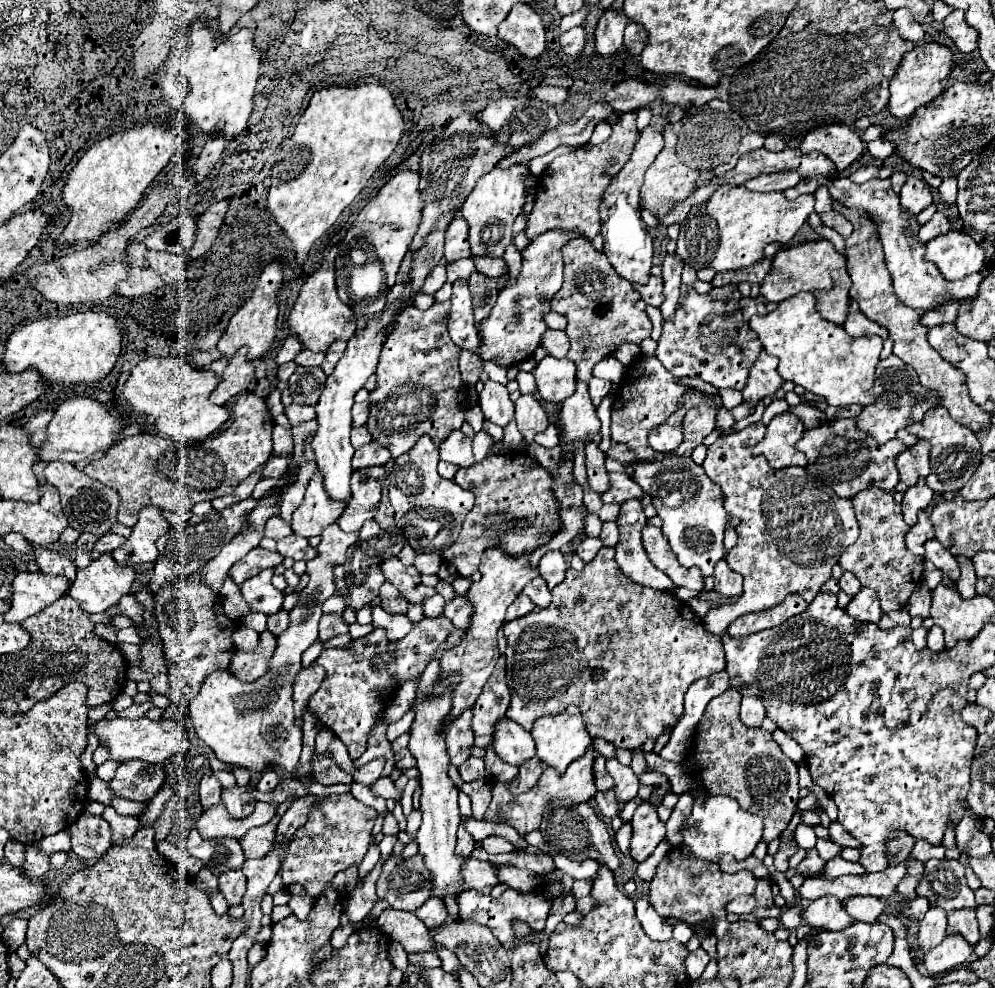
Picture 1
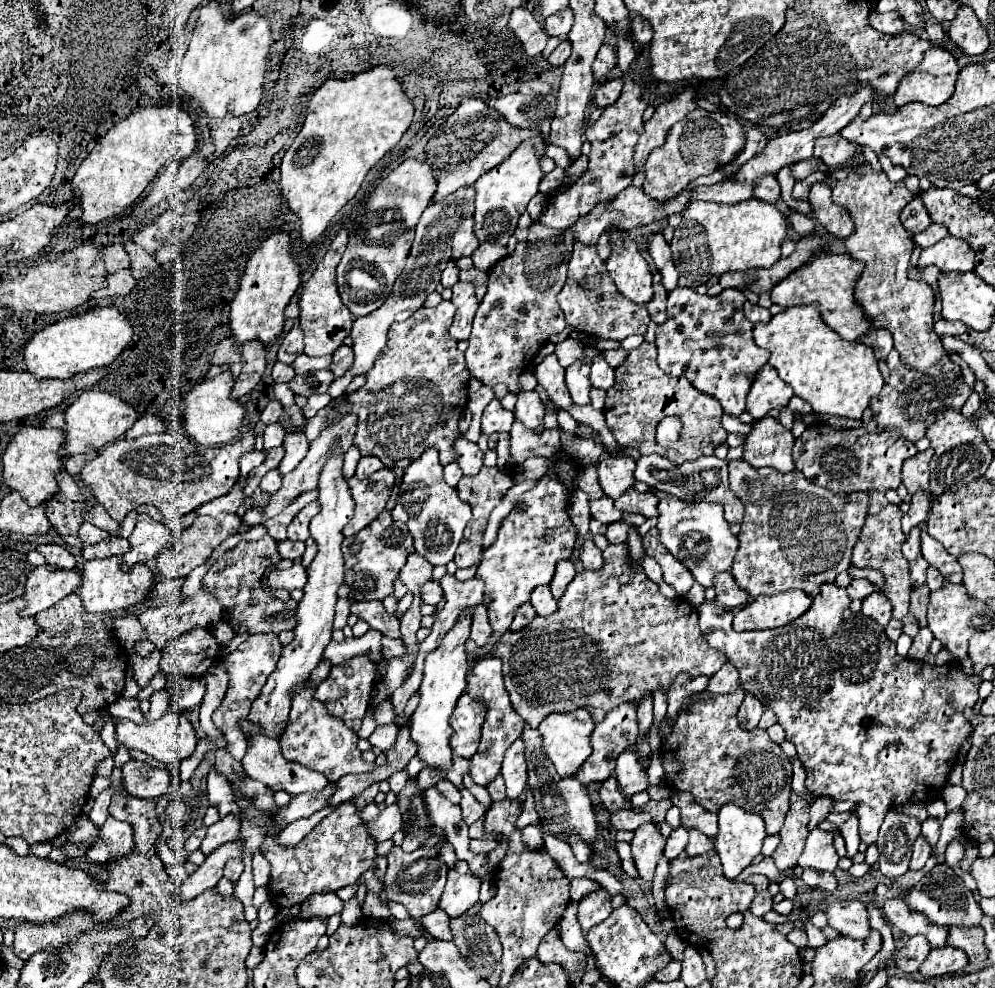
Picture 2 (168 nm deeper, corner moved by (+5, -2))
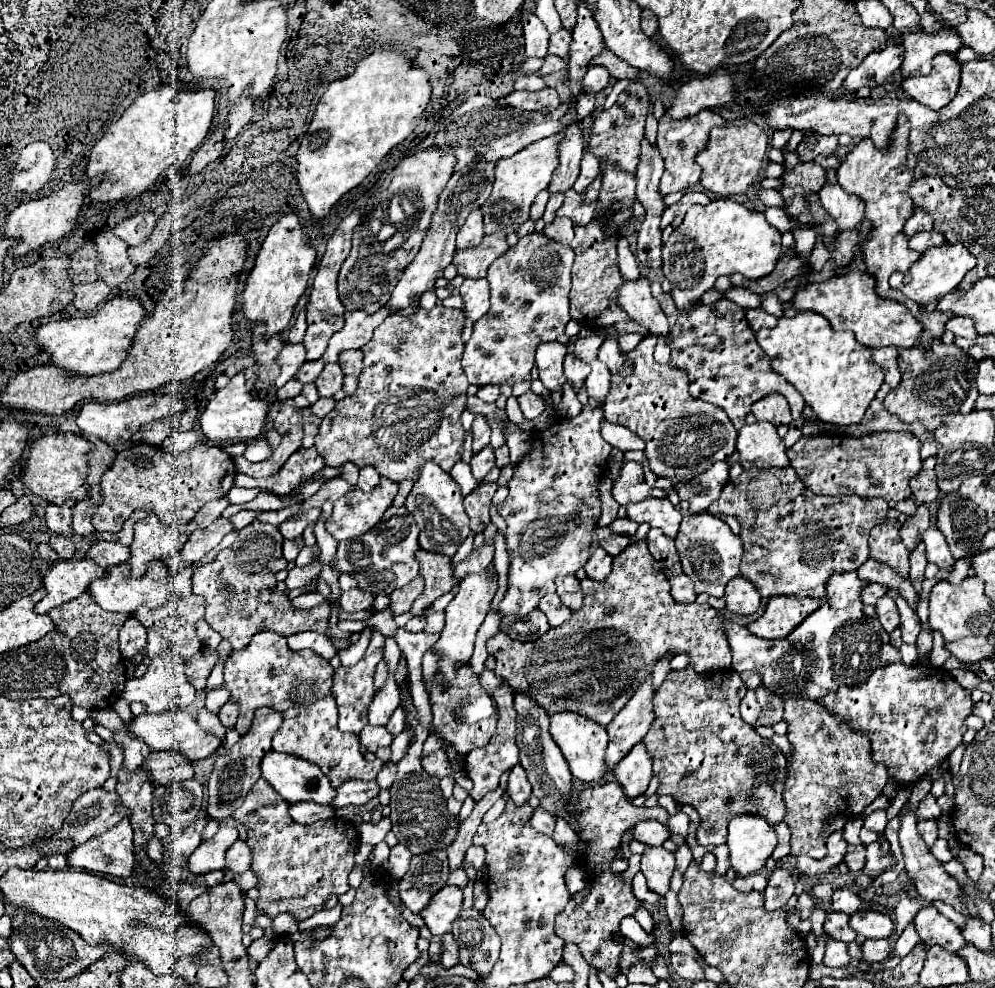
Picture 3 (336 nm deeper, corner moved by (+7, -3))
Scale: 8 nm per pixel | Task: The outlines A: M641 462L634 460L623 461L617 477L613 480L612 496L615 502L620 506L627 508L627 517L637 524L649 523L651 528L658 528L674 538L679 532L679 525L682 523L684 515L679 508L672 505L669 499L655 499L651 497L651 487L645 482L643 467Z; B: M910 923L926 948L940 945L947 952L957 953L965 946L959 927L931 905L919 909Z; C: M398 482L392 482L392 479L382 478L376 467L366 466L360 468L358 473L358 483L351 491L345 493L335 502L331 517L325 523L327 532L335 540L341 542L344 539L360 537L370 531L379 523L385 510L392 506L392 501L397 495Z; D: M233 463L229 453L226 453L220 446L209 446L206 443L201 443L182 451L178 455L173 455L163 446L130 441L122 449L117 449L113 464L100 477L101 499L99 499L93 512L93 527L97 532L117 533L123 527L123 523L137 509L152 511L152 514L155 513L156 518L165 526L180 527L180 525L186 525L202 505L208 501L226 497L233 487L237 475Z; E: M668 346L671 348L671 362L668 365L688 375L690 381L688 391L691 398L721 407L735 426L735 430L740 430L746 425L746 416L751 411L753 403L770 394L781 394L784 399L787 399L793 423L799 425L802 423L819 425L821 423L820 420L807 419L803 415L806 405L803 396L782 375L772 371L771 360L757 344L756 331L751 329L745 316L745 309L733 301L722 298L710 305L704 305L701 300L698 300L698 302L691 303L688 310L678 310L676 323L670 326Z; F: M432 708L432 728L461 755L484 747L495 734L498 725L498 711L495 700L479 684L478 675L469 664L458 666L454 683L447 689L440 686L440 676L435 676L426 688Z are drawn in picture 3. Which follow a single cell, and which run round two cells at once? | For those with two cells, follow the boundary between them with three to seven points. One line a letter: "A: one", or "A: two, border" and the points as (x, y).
A: two, border (651, 497), (628, 502), (624, 505)
B: one
C: two, border (381, 477), (376, 485), (367, 492), (358, 486), (355, 487)
D: one
E: one
F: one

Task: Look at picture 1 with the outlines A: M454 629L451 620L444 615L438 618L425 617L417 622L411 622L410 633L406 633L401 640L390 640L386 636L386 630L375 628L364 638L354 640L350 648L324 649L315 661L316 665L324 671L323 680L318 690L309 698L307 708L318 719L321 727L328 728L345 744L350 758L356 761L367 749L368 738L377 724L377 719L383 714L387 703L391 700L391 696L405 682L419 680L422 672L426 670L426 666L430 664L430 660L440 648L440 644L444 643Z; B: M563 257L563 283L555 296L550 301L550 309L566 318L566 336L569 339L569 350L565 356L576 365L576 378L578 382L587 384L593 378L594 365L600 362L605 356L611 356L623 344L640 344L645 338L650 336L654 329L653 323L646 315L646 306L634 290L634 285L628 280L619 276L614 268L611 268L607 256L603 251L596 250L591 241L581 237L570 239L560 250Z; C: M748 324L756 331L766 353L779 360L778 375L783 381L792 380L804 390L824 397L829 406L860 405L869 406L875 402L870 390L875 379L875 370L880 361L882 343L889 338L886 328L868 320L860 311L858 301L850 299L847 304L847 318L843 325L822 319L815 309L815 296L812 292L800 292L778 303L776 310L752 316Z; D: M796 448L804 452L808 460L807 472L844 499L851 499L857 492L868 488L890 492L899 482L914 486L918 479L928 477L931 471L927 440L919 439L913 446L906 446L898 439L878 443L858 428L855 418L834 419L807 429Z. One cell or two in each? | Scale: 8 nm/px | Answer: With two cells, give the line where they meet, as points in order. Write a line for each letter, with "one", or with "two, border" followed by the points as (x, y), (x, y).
A: one
B: one
C: two, border (843, 325), (843, 328), (852, 336), (875, 334), (884, 340)
D: two, border (907, 447), (894, 457), (894, 465), (900, 481)

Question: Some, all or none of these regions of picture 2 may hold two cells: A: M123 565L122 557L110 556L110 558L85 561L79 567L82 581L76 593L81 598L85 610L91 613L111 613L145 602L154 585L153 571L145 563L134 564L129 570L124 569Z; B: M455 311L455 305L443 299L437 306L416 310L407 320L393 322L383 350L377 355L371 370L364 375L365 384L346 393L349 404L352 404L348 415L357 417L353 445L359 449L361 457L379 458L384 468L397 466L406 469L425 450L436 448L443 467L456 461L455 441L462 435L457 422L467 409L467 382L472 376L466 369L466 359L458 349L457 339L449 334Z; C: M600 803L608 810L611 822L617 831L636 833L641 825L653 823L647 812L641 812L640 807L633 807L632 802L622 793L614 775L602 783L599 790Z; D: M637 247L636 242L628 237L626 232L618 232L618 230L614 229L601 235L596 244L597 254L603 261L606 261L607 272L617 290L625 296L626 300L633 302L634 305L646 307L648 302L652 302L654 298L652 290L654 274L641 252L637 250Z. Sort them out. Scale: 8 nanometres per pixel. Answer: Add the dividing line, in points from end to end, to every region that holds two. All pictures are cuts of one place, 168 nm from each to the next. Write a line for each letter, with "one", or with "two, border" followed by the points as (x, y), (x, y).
A: one
B: one
C: two, border (640, 811), (622, 808), (610, 813)
D: two, border (608, 233), (611, 252), (606, 261)

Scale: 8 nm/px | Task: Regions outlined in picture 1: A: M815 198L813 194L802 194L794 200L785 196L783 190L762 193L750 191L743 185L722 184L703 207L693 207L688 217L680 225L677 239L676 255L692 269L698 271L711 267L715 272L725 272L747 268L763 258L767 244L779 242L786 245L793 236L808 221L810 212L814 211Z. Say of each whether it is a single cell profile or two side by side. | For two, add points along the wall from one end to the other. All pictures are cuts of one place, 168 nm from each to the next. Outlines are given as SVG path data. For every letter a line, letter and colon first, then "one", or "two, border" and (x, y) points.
A: one

